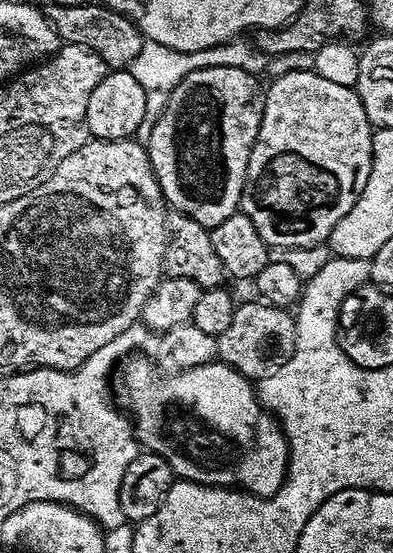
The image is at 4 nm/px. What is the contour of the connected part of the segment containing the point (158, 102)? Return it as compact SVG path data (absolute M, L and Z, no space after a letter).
M233 40L229 43L217 45L213 49L202 49L201 52L195 53L177 52L176 49L165 48L164 45L156 42L144 41L141 52L137 54L137 58L131 62L129 67L131 75L144 89L146 98L144 119L141 122L141 127L137 128L133 140L142 146L147 146L149 138L152 136L152 128L160 119L169 96L189 72L200 70L203 67L233 67L256 76L262 75L261 72L271 62L270 55L261 52L254 43L243 41L245 40Z

